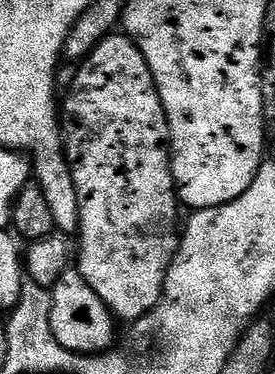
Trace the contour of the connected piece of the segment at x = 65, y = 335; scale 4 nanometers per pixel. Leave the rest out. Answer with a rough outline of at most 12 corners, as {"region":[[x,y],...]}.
{"region":[[77,269],[52,287],[52,332],[67,352],[111,349],[116,319]]}

